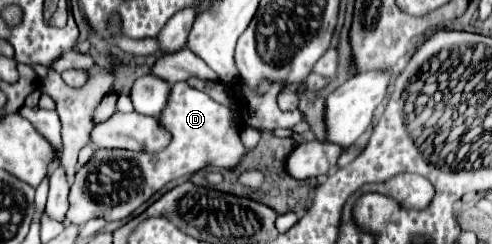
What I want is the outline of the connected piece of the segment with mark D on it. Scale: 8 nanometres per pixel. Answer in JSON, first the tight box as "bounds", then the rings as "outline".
{"bounds":[65,83,247,225],"outline":[[[175,83],[171,87],[167,105],[159,115],[159,123],[171,133],[171,141],[163,151],[147,153],[127,149],[97,149],[95,155],[77,169],[69,191],[69,211],[65,215],[71,223],[83,225],[93,217],[101,217],[105,221],[127,219],[165,183],[189,177],[207,165],[225,169],[235,167],[237,161],[247,153],[239,141],[239,129],[231,123],[229,109],[213,101],[209,95],[195,91],[187,83]]]}

